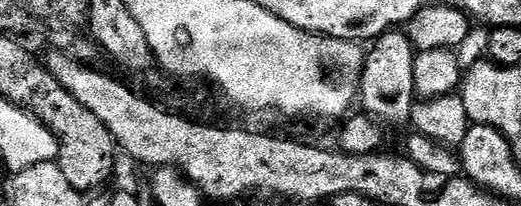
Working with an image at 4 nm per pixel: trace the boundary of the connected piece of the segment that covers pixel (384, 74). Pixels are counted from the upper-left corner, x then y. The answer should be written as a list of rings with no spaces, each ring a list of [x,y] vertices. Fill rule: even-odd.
[[[390,30],[368,45],[365,65],[361,71],[359,104],[364,111],[382,125],[410,123],[409,115],[415,103],[412,68],[415,49],[408,35],[401,30]]]

